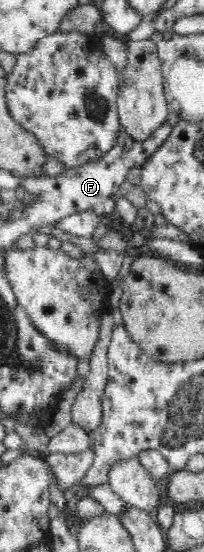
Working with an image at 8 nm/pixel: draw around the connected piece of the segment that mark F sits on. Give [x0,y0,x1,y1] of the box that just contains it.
[33,122,172,223]

